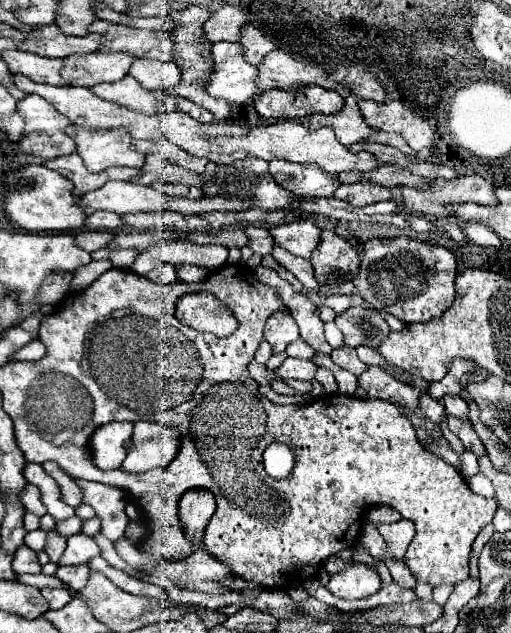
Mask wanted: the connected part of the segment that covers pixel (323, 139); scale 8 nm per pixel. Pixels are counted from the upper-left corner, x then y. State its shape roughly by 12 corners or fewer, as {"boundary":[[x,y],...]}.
{"boundary":[[293,120],[219,136],[223,152],[267,162],[317,164],[329,174],[369,172],[369,152],[353,154],[331,128]]}

